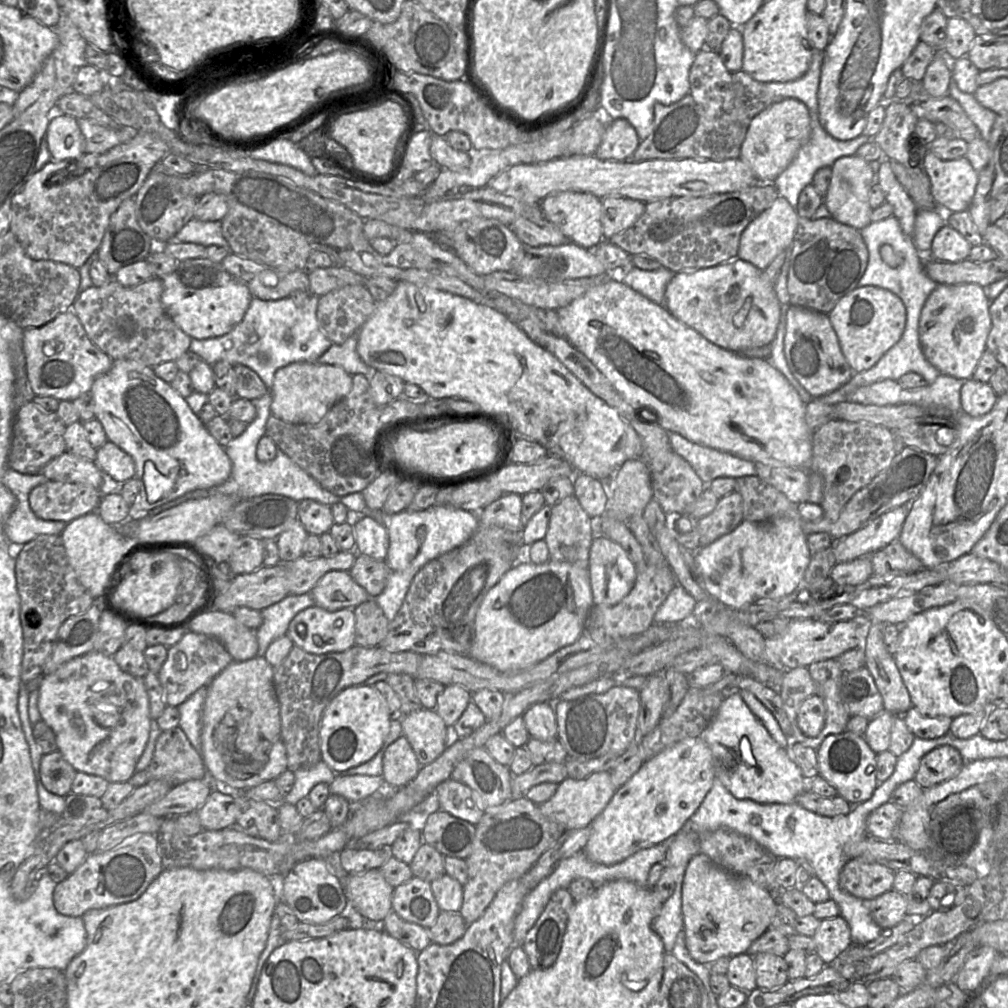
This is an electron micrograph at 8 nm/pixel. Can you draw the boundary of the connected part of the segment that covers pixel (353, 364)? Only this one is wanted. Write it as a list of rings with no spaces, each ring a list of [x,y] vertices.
[[[357,335],[351,336],[343,344],[332,344],[315,362],[337,365],[350,375],[362,374],[368,379],[377,371],[360,358],[357,352]]]

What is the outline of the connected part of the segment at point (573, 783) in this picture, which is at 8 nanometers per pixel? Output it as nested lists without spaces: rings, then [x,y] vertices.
[[[609,771],[596,772],[582,780],[567,777],[558,784],[554,795],[539,807],[544,816],[561,825],[565,830],[581,829],[590,826],[609,803],[616,790]]]

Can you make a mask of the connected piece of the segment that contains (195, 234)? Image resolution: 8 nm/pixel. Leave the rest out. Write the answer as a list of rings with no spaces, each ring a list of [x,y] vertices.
[[[192,218],[174,237],[178,242],[190,242],[221,246],[230,251],[230,246],[222,234],[221,221],[201,221]]]

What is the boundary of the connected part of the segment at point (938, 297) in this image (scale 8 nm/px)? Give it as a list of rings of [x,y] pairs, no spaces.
[[[975,283],[938,284],[927,298],[919,319],[919,339],[926,359],[940,372],[940,374],[967,380],[972,375],[986,349],[986,341],[991,330],[989,313],[990,301],[985,296],[984,288]]]

